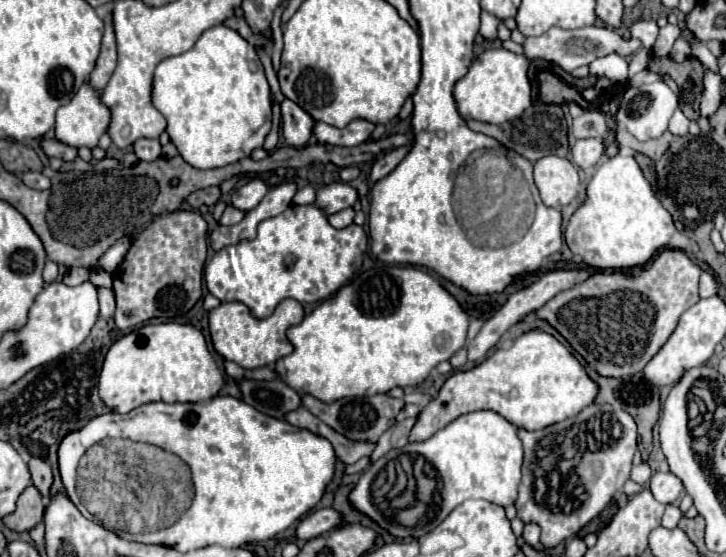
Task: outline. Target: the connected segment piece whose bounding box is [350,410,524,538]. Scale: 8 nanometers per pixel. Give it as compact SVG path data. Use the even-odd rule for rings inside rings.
M492 410L462 414L432 438L424 442L408 442L402 448L390 450L378 462L372 462L350 492L350 502L398 538L414 536L416 528L422 528L422 536L428 534L468 498L482 498L506 508L514 504L518 496L524 462L522 442L516 432L516 426ZM388 466L398 466L404 472L406 484L402 488L374 486L374 480L380 474L388 476Z

